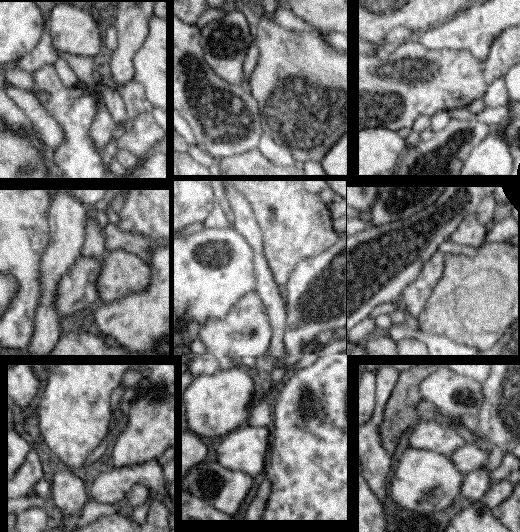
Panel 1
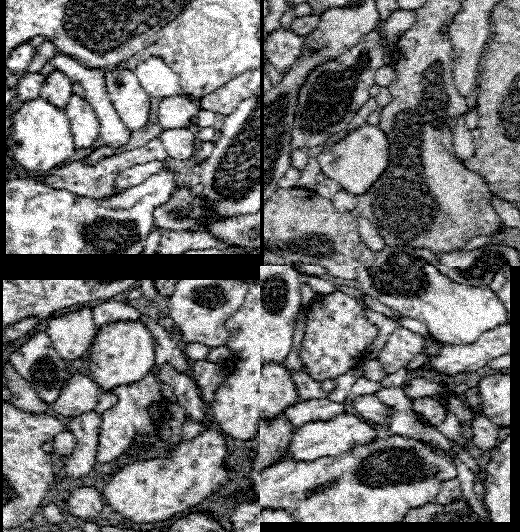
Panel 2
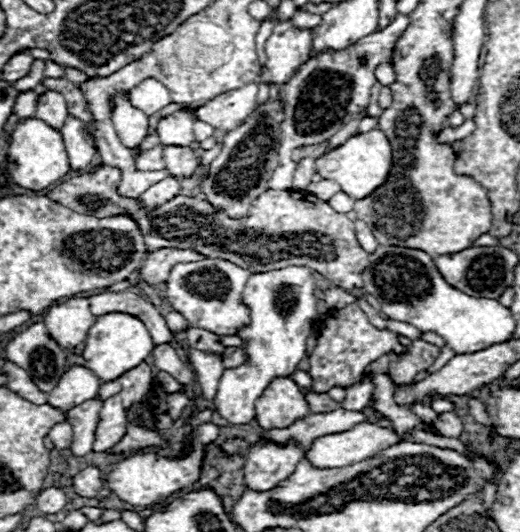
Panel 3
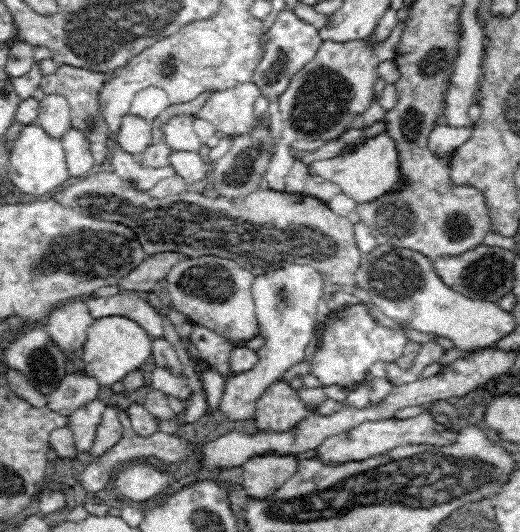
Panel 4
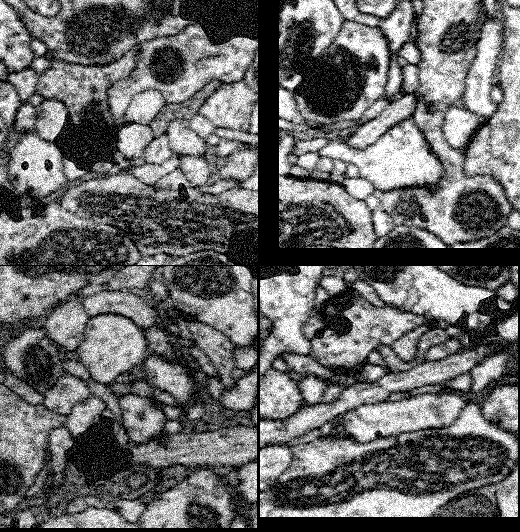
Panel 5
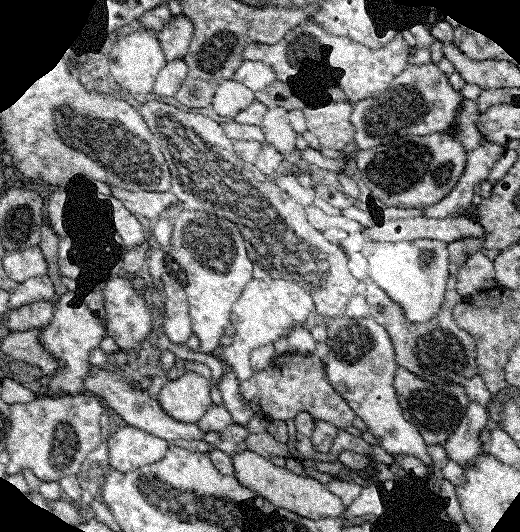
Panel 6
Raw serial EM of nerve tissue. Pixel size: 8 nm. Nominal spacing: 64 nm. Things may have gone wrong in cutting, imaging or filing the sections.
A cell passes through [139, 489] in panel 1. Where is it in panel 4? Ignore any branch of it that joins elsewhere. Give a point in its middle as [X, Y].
[63, 444]

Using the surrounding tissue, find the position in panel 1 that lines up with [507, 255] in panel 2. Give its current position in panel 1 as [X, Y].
[236, 21]

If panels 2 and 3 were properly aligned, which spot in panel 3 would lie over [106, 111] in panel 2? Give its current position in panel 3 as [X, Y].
[101, 124]

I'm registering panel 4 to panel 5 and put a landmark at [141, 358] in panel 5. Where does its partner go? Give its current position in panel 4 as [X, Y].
[144, 363]

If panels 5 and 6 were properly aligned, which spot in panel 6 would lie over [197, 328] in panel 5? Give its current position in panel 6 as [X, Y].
[172, 285]

